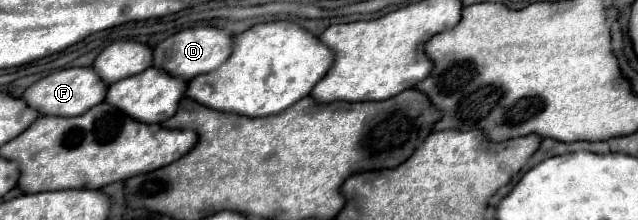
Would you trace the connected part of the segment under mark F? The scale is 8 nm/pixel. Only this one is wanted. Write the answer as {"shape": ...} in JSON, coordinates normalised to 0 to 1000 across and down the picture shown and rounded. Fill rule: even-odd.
{"shape":[[[111,305],[111,314],[96,314],[86,323],[61,368],[55,368],[49,395],[39,405],[36,450],[42,450],[42,477],[49,477],[49,495],[55,495],[64,523],[99,523],[99,532],[111,532],[111,523],[124,523],[133,514],[136,495],[161,468],[165,423],[168,423],[168,386],[161,368],[155,368],[158,350],[143,314],[143,305]]]}

